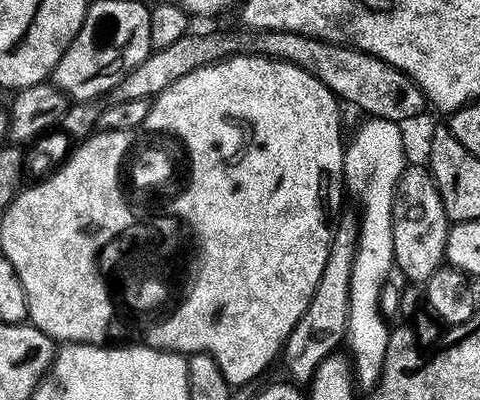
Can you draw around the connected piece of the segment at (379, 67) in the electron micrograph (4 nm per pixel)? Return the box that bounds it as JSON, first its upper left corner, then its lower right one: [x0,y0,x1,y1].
[111,29,427,125]

